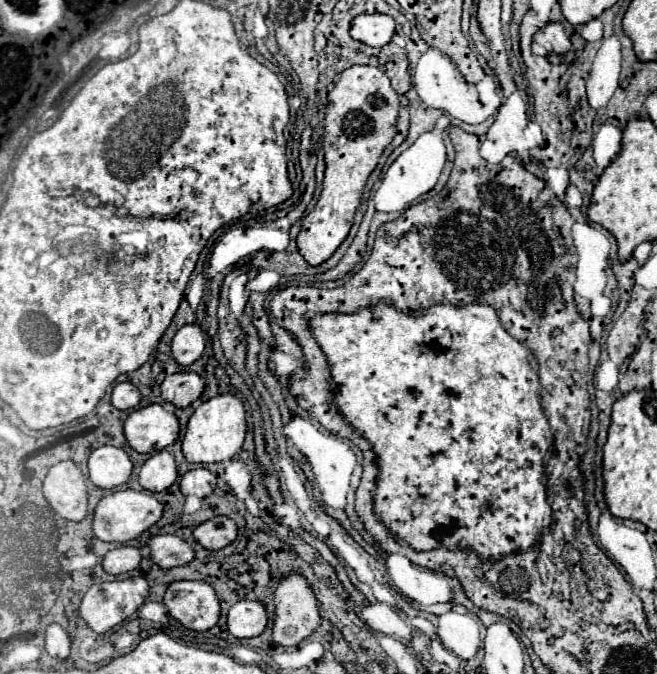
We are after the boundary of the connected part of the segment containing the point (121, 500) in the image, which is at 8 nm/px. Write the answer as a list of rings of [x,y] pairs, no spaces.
[[[121,490],[115,494],[109,494],[99,500],[93,512],[93,532],[103,542],[115,542],[123,544],[139,534],[143,534],[149,526],[153,526],[163,514],[161,502],[151,492],[135,492],[135,490]]]

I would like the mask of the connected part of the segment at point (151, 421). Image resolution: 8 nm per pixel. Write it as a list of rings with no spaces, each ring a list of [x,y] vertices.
[[[161,404],[133,410],[123,426],[125,438],[135,452],[155,454],[171,446],[179,436],[177,416]]]

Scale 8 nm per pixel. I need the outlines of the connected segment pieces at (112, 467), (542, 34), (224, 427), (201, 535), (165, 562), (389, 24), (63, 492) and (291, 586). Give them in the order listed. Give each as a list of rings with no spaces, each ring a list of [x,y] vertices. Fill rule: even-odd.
[[[101,446],[89,456],[89,480],[97,488],[115,488],[127,482],[133,464],[123,448]]]
[[[549,22],[533,36],[533,40],[541,44],[547,52],[555,52],[555,54],[565,54],[571,48],[569,36],[565,34],[565,28],[561,22]]]
[[[233,394],[215,396],[203,402],[187,422],[185,436],[181,440],[185,460],[195,462],[195,464],[211,464],[211,462],[229,460],[241,450],[245,432],[247,432],[247,422],[245,422],[243,402]]]
[[[217,516],[213,520],[207,520],[193,530],[193,538],[207,550],[221,550],[227,544],[231,544],[235,536],[237,536],[237,526],[227,516]]]
[[[157,534],[147,542],[149,558],[161,568],[175,568],[189,564],[195,558],[193,548],[175,534]]]
[[[359,14],[351,22],[351,38],[369,46],[385,46],[395,34],[395,20],[385,14]]]
[[[71,460],[57,462],[49,468],[43,480],[43,496],[61,518],[79,522],[87,514],[85,474]]]
[[[291,574],[275,590],[273,640],[279,646],[297,646],[319,626],[319,608],[309,582]]]

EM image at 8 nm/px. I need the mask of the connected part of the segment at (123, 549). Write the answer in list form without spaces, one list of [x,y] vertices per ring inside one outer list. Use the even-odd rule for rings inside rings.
[[[119,546],[119,548],[113,548],[109,550],[105,556],[103,556],[103,570],[107,574],[125,574],[129,570],[135,570],[141,562],[141,554],[139,554],[139,548],[133,548],[133,546]]]

